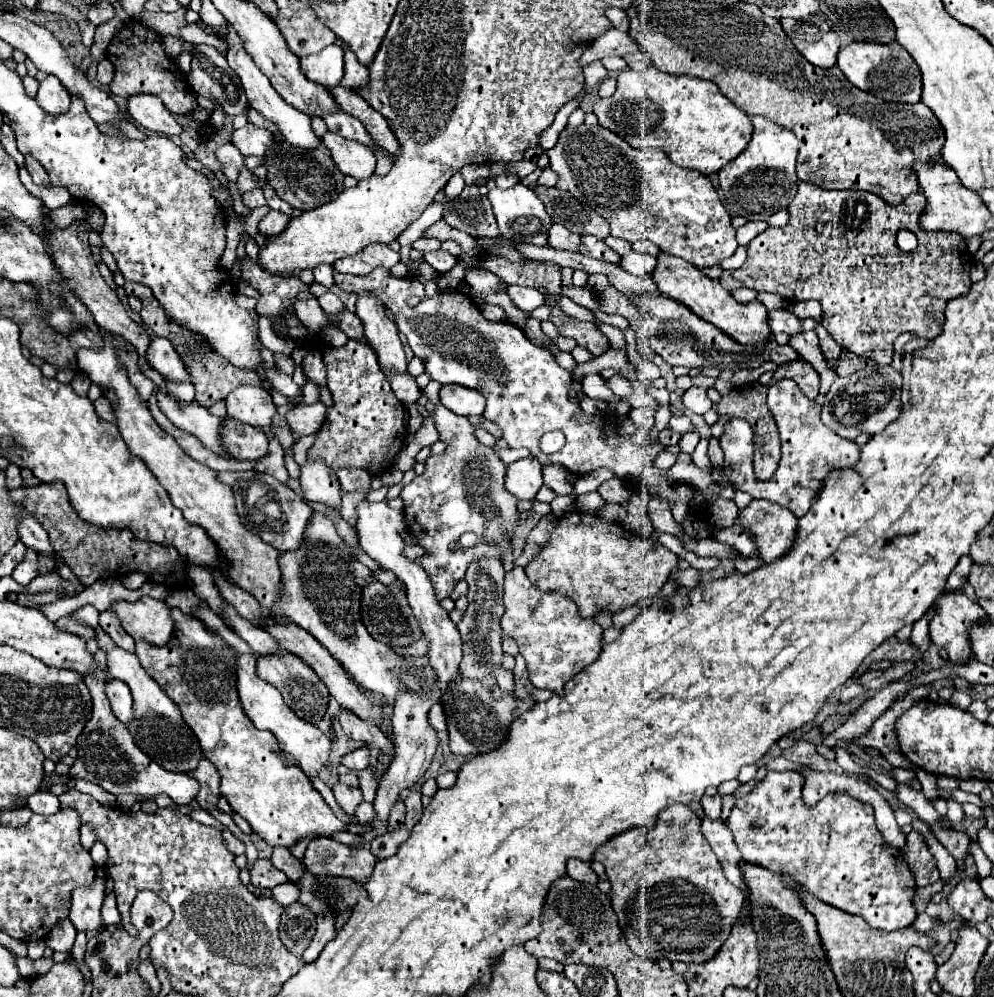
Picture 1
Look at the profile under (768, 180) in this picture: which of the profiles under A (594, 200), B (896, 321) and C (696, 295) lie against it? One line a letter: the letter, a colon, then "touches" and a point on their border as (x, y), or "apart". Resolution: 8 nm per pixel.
A: touches (725, 206)
B: touches (795, 195)
C: apart

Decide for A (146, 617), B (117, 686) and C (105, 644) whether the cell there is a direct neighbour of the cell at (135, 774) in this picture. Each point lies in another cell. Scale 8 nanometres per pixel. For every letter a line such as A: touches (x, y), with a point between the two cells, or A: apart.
A: apart
B: touches (111, 707)
C: touches (148, 755)

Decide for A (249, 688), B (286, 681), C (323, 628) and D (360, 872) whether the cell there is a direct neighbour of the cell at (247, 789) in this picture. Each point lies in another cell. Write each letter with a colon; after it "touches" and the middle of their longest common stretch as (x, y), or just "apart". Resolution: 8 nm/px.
A: touches (247, 715)
B: apart
C: apart
D: touches (321, 836)

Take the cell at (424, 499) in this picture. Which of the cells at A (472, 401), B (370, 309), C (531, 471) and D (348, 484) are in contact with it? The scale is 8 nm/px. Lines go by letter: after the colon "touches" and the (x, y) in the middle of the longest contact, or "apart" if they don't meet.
A: touches (453, 411)
B: apart
C: touches (506, 488)
D: apart

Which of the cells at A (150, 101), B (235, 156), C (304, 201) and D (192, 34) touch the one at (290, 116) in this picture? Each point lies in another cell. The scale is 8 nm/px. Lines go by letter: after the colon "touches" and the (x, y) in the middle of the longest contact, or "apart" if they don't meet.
A: apart
B: apart
C: touches (281, 133)
D: touches (227, 45)

